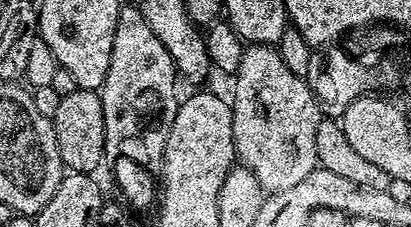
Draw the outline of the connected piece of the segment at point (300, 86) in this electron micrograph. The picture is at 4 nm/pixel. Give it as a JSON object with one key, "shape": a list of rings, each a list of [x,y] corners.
{"shape":[[[248,44],[244,49],[244,57],[235,73],[236,89],[230,95],[232,105],[232,129],[234,130],[234,146],[239,163],[249,168],[265,193],[290,190],[290,186],[302,182],[306,174],[317,168],[314,134],[318,134],[318,126],[322,119],[320,104],[316,95],[310,90],[305,77],[294,74],[286,62],[282,62],[279,51],[270,44]]]}

